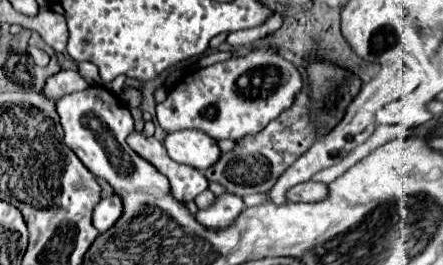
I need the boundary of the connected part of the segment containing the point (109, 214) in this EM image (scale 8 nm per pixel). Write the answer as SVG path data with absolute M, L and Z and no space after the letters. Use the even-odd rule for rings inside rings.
M111 195L111 197L105 197L101 199L101 203L95 207L95 213L93 213L93 225L97 227L99 233L105 233L109 231L117 219L121 217L123 213L123 203L119 199L119 195Z

